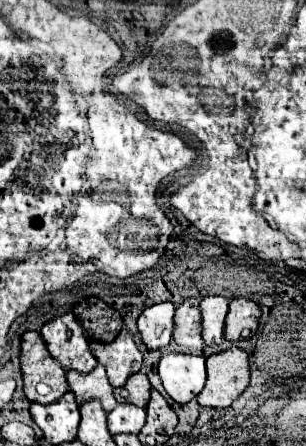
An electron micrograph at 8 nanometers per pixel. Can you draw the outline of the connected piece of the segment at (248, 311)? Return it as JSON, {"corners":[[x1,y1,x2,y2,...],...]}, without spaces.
{"corners":[[243,297,231,299,229,313,225,319,225,339,239,341,255,333,259,327,259,317,261,317,261,309,257,303]]}

